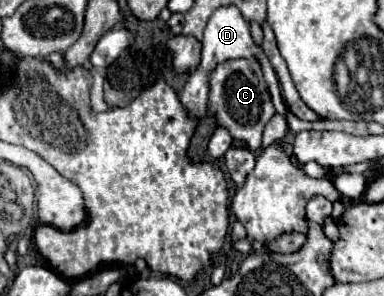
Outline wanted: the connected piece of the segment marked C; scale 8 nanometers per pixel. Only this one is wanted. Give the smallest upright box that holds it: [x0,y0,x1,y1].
[209,59,275,151]

